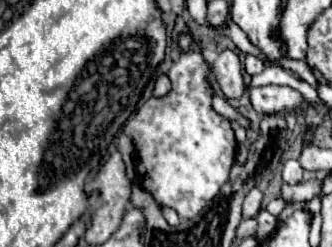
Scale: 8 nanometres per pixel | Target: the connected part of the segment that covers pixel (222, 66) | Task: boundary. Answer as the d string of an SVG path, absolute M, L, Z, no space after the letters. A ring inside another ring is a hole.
M223 50L219 54L219 58L213 62L213 72L217 76L217 82L219 82L221 90L223 90L223 94L229 100L241 98L247 92L245 80L241 76L241 62L239 62L235 52Z

